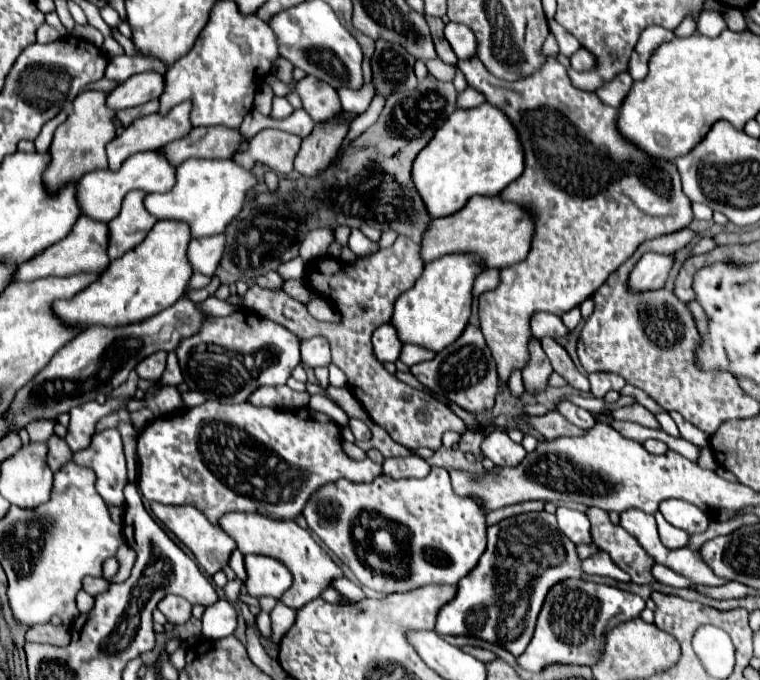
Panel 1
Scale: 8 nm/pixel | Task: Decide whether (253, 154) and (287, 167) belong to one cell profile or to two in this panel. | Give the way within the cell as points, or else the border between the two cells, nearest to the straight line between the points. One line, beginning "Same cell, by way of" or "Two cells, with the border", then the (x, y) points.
Same cell, by way of (270, 156)

